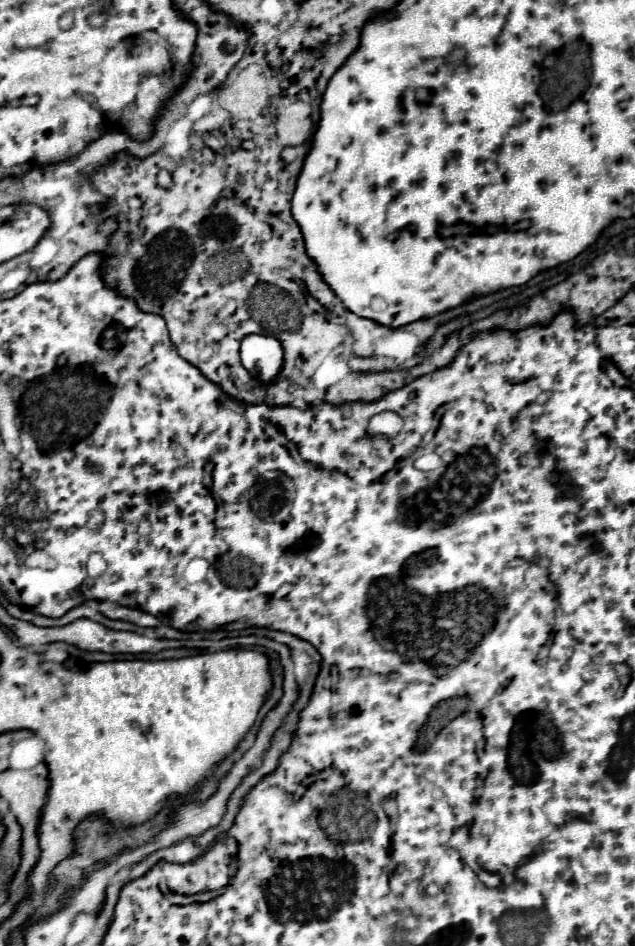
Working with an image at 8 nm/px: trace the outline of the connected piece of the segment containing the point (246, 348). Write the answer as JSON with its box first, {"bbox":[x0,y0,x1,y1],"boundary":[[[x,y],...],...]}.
{"bbox":[240,334,282,380],"boundary":[[[252,334],[242,341],[240,358],[246,370],[258,370],[264,380],[274,380],[282,368],[282,346],[272,336]]]}

